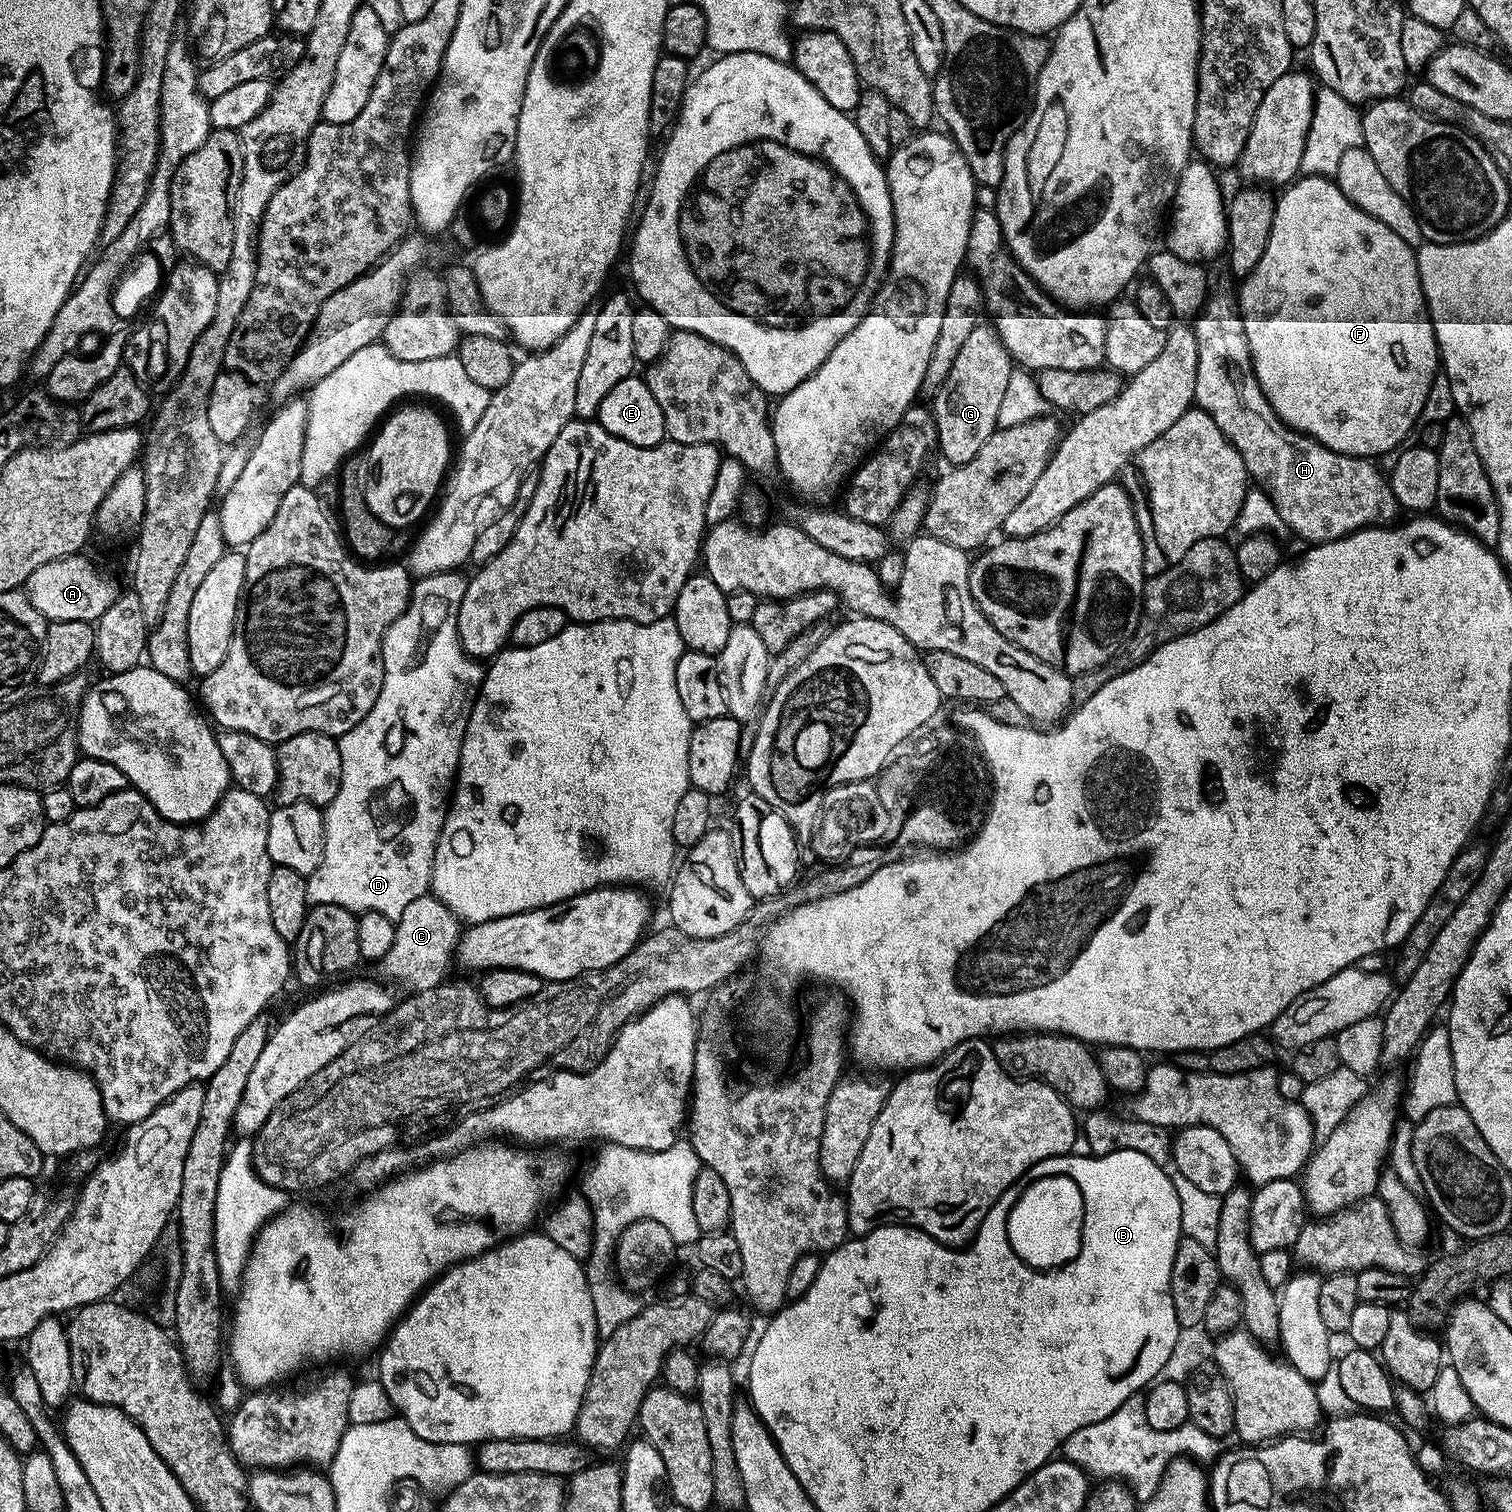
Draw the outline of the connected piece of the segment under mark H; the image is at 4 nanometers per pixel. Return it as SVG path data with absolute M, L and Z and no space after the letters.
M1220 288L1207 297L1202 314L1194 320L1198 338L1198 382L1196 383L1195 403L1222 430L1222 434L1242 454L1249 477L1261 480L1263 487L1271 496L1280 515L1283 527L1293 528L1304 540L1312 540L1313 545L1327 544L1329 540L1339 540L1361 528L1371 528L1381 522L1397 519L1398 505L1389 487L1389 481L1375 468L1373 461L1358 456L1347 456L1341 452L1322 446L1312 437L1293 431L1281 422L1278 414L1270 406L1266 394L1252 369L1252 355L1246 338L1246 326L1240 317L1237 297L1228 288Z

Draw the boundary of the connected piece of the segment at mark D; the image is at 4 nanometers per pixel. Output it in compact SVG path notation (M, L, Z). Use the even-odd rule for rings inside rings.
M453 570L450 572L439 572L433 576L419 577L412 585L412 597L410 602L406 606L406 610L402 613L398 619L392 623L384 632L384 641L380 647L380 653L382 654L382 666L384 667L384 677L382 678L382 690L378 694L378 702L374 702L374 706L370 706L370 714L366 714L366 718L362 718L362 722L358 722L358 726L354 726L348 731L348 733L342 737L339 737L338 743L340 745L340 753L342 754L342 782L340 783L340 789L338 794L329 802L323 809L324 814L324 861L318 866L318 870L314 870L306 877L306 898L309 905L313 904L333 904L334 906L342 906L346 910L350 910L354 913L361 912L377 912L378 914L386 914L386 918L397 921L402 914L402 910L406 910L406 906L410 906L410 902L414 902L414 898L425 895L429 891L432 882L432 867L434 866L434 854L436 853L436 847L438 846L438 838L440 837L440 831L444 825L444 815L448 812L448 806L450 803L450 797L454 791L454 781L456 779L456 769L460 766L460 751L462 750L462 742L464 741L464 735L466 734L466 726L468 725L468 719L472 713L472 707L476 704L476 696L480 692L481 686L484 685L484 673L486 671L485 665L481 661L468 656L464 653L464 647L460 645L460 639L458 638L458 606L462 606L462 594L466 594L466 580L465 577L460 577L459 571Z

